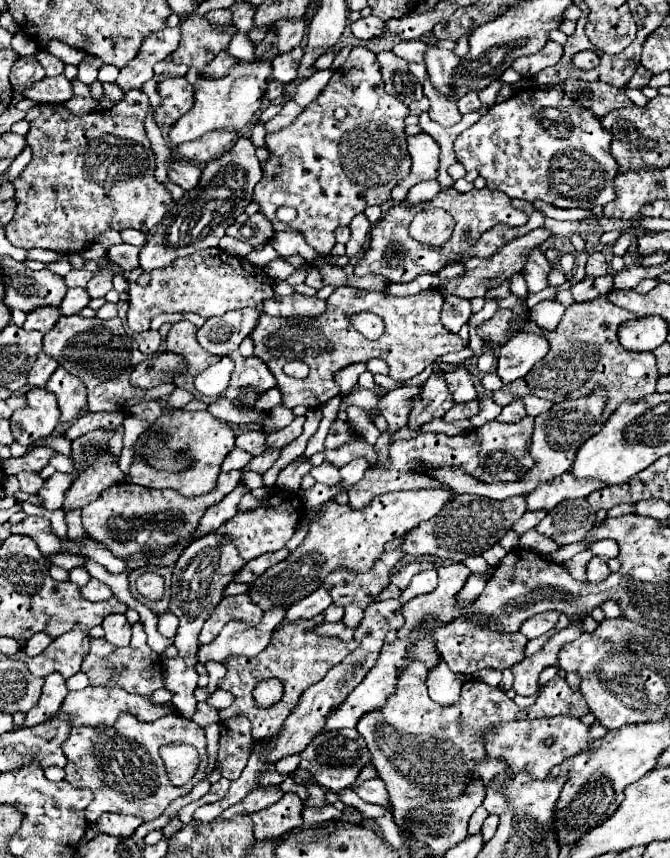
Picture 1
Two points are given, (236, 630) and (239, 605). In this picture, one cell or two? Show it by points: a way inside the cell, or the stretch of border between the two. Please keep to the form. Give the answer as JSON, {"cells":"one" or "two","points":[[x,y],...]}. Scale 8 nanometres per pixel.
{"cells":"two","points":[[200,645],[210,644],[215,640],[228,621],[244,620],[248,625],[257,625],[263,617],[263,611]]}

